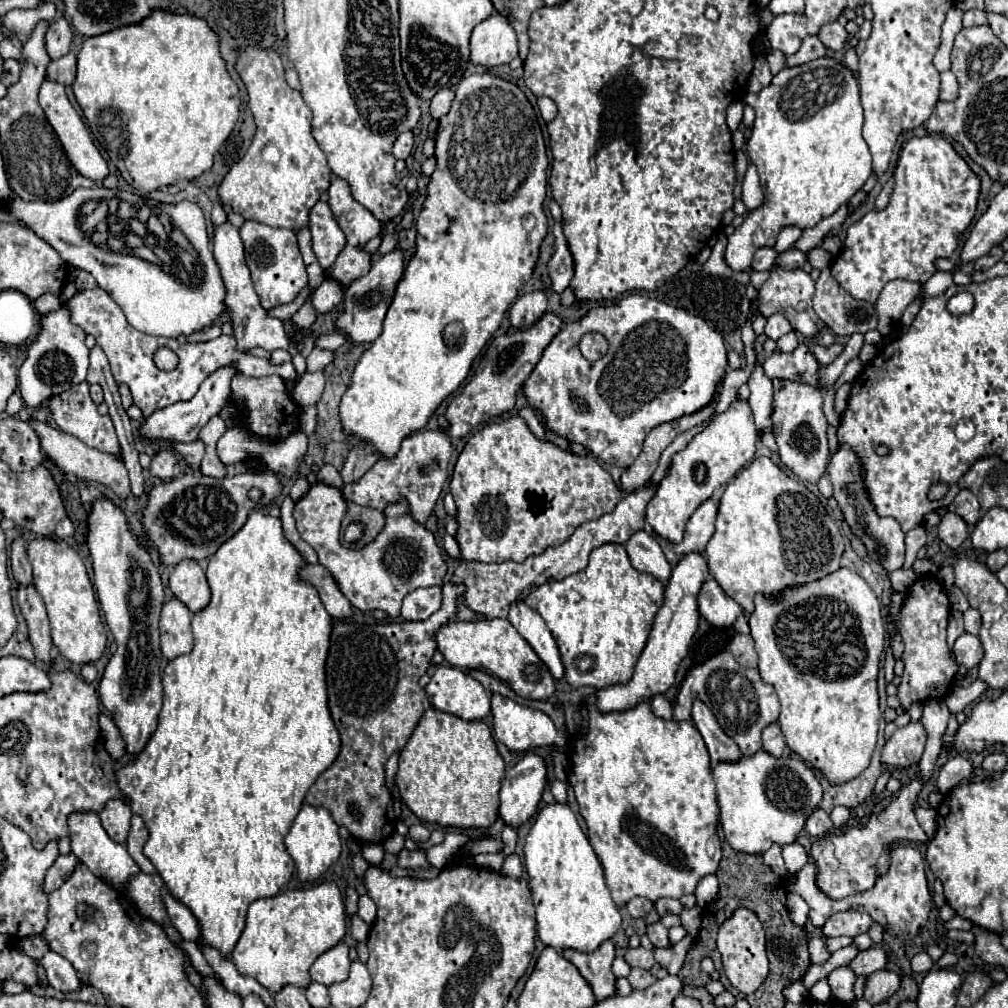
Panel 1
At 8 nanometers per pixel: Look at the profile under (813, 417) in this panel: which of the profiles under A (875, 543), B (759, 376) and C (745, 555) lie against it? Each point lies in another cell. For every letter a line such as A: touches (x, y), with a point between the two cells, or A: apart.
A: touches (828, 463)
B: touches (772, 410)
C: touches (792, 474)

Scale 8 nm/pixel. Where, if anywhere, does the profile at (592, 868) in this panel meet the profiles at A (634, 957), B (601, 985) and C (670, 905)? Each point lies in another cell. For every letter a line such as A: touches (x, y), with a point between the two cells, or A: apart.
A: apart
B: touches (587, 952)
C: apart

